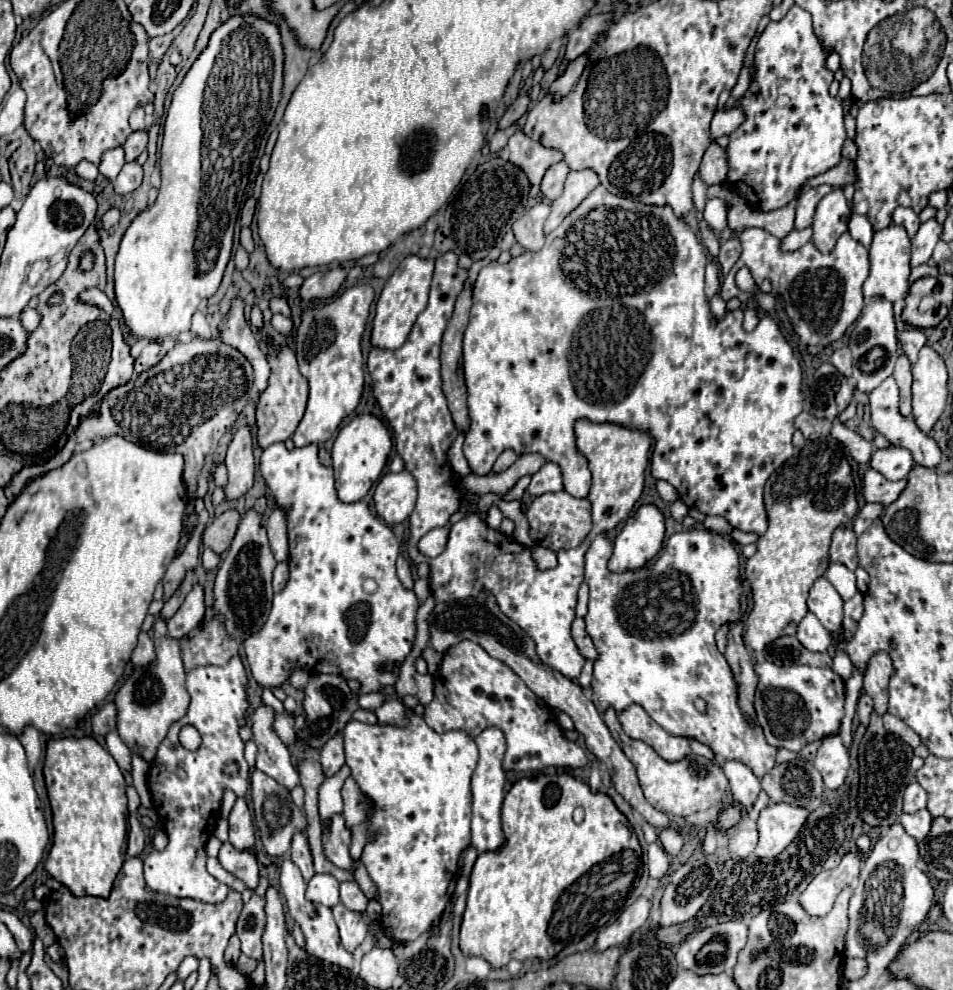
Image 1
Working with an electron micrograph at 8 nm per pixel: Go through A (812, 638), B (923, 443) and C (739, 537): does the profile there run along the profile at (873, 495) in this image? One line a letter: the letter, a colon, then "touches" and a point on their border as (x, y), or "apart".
A: apart
B: apart
C: apart

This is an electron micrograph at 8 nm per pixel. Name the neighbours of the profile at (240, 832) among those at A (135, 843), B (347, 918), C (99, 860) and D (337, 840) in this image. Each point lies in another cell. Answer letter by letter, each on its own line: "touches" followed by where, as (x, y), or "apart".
A: apart
B: apart
C: apart
D: apart

